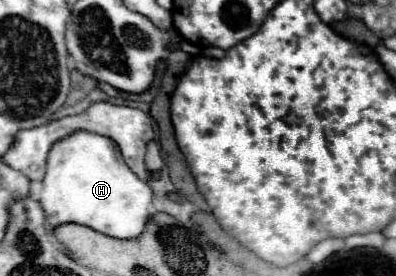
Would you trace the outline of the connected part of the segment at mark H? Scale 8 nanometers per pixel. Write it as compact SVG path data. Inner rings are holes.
M74 132L70 138L64 138L52 146L48 154L48 170L42 180L40 204L46 214L50 230L58 228L60 224L76 222L76 224L94 228L106 236L124 238L124 240L138 238L144 232L154 212L152 210L152 188L146 182L142 182L136 174L132 174L132 170L124 164L118 146L114 146L110 138L90 134L90 132Z

